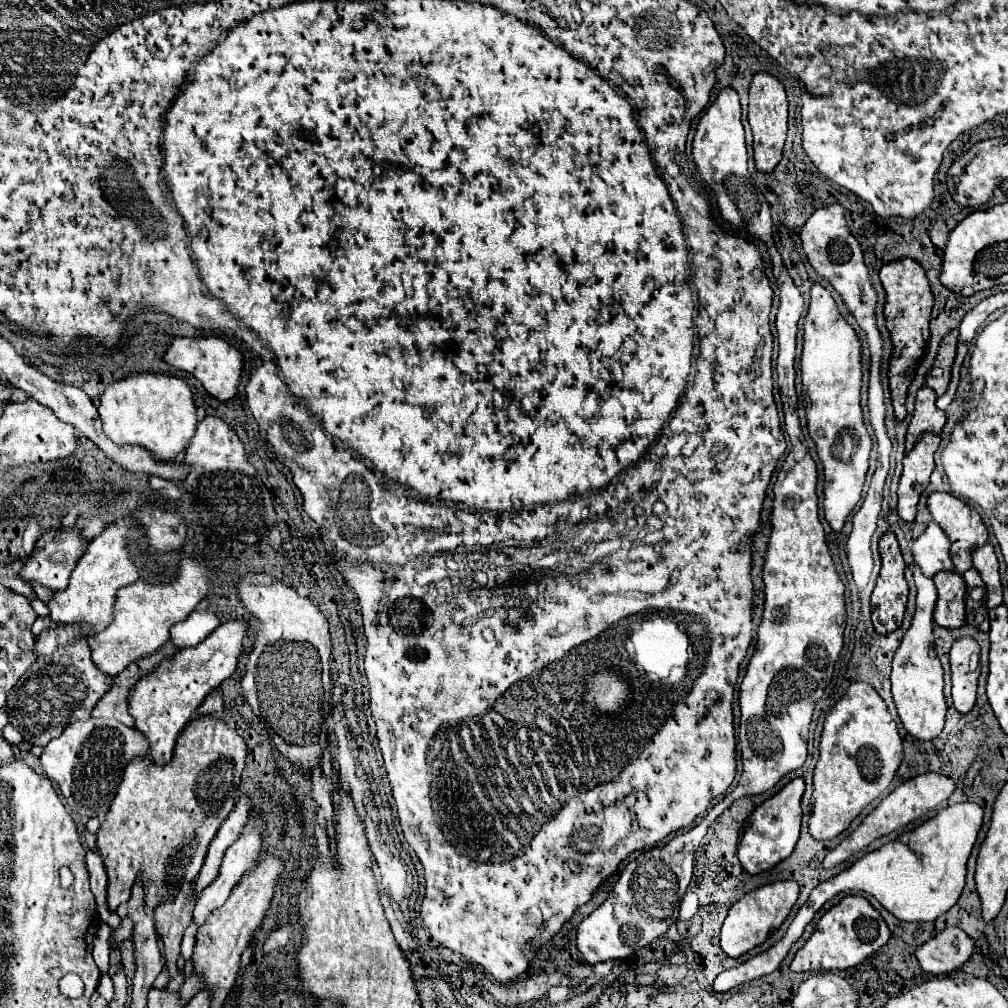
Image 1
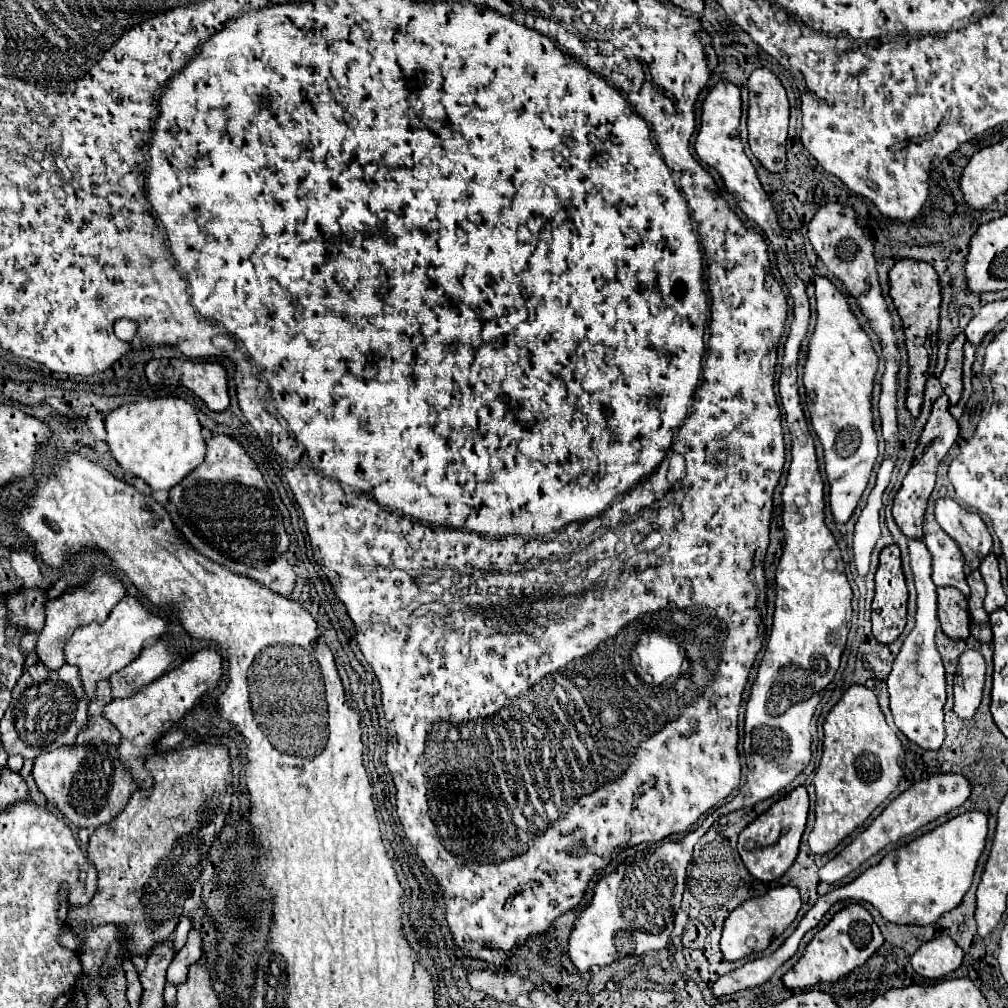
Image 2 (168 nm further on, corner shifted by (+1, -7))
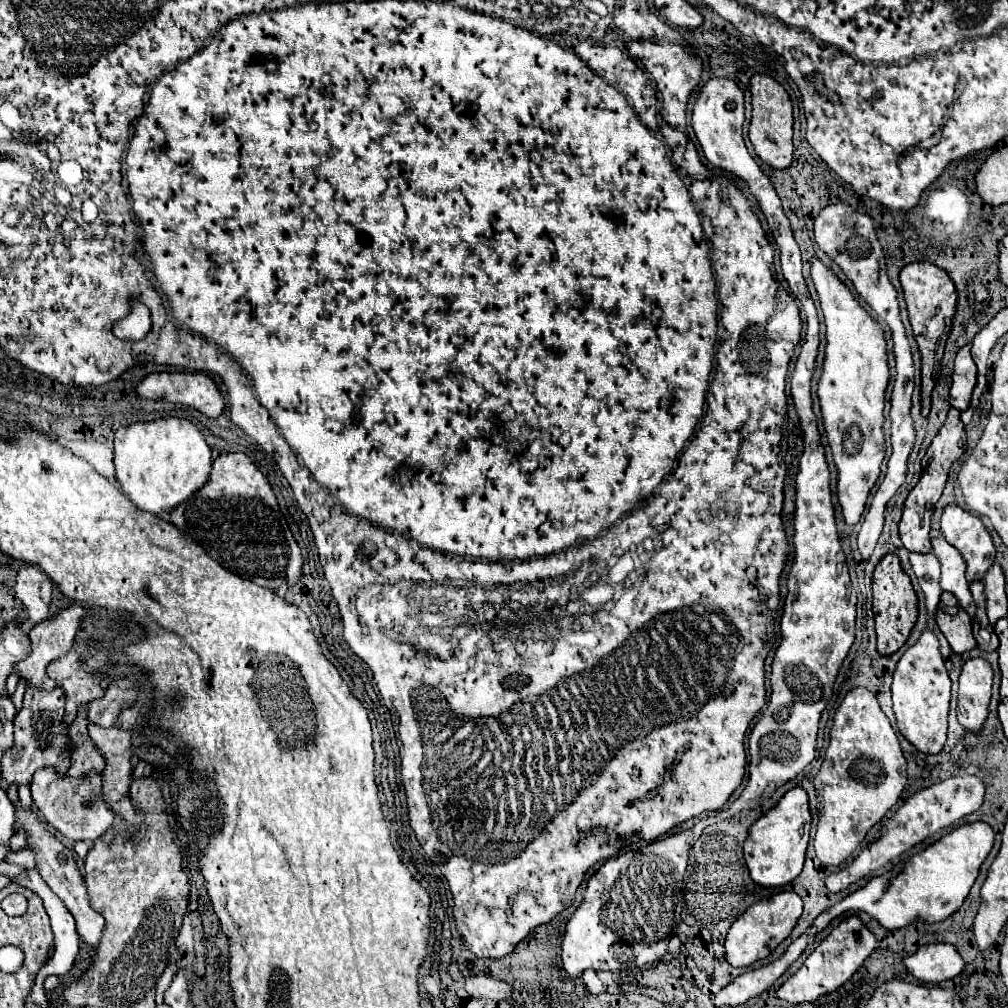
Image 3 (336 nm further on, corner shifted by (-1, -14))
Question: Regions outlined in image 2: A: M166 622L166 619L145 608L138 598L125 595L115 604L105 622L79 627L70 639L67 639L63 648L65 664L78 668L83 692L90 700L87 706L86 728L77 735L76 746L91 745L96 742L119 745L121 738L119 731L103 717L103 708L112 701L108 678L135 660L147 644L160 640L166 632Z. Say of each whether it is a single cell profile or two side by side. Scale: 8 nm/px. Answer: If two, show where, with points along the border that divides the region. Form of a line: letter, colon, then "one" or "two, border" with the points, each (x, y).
A: two, border (107, 680), (102, 680), (95, 687), (94, 695), (90, 701)

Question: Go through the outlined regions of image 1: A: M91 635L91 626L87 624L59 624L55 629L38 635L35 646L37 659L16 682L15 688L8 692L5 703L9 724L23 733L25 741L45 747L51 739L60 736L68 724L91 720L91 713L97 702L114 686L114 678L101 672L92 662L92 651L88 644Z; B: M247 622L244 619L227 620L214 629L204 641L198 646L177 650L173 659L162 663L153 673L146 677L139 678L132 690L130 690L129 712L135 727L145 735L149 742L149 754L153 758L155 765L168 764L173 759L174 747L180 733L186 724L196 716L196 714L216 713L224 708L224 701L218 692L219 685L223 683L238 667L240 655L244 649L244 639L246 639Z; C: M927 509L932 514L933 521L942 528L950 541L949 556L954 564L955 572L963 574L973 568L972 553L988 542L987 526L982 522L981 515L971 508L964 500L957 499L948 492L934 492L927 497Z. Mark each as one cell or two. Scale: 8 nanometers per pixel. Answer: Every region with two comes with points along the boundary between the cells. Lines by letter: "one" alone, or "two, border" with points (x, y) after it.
A: one
B: two, border (217, 690), (213, 689), (203, 699), (196, 709), (197, 713)
C: one

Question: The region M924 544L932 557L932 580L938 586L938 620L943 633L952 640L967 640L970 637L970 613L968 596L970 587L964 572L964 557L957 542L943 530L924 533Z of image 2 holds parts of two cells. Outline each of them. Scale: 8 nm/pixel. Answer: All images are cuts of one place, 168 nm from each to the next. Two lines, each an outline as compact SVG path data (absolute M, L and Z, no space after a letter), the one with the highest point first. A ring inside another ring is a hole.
M943 530L924 533L924 544L932 557L932 580L935 586L957 588L965 597L970 587L964 572L964 557L957 542Z
M938 587L936 592L942 632L952 640L967 640L970 637L968 597L952 587Z

